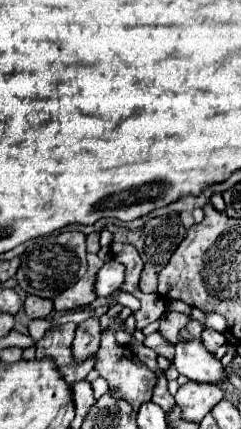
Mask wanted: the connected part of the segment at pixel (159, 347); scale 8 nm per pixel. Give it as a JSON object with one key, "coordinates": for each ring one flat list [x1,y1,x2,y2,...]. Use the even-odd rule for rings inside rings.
{"coordinates":[[158,331,152,333,152,335,148,335,148,337,144,339,144,345,152,347,158,355,164,355,164,357,168,357,168,359,174,357,174,345,166,343,166,339,162,339,162,335,158,335]]}

